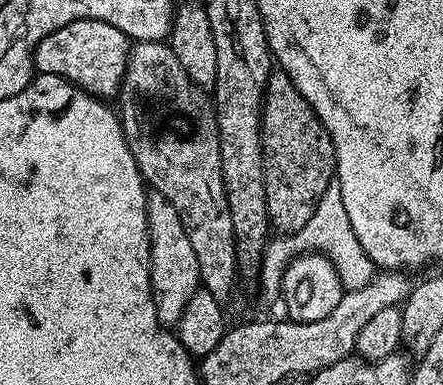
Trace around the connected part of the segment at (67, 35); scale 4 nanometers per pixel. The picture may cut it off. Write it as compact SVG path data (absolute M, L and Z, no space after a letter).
M80 19L63 25L63 29L55 29L55 33L47 33L33 51L33 65L42 75L61 75L89 95L109 101L120 92L130 50L129 36L116 23Z

